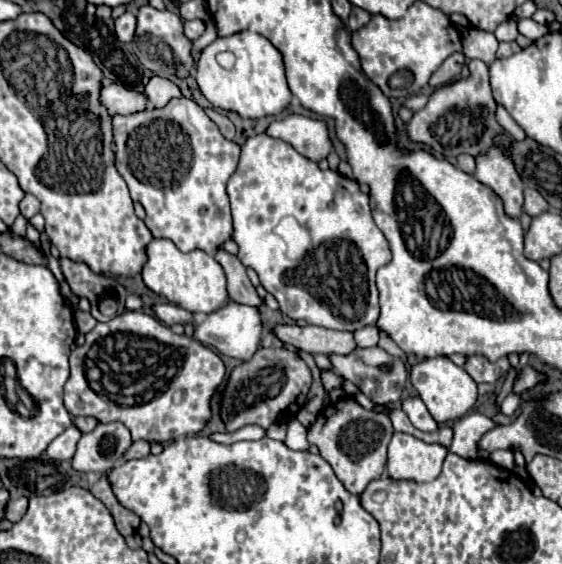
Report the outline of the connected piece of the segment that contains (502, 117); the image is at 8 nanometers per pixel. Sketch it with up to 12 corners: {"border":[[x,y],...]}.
{"border":[[496,105],[498,121],[516,141],[526,133],[512,121],[502,105]]}

